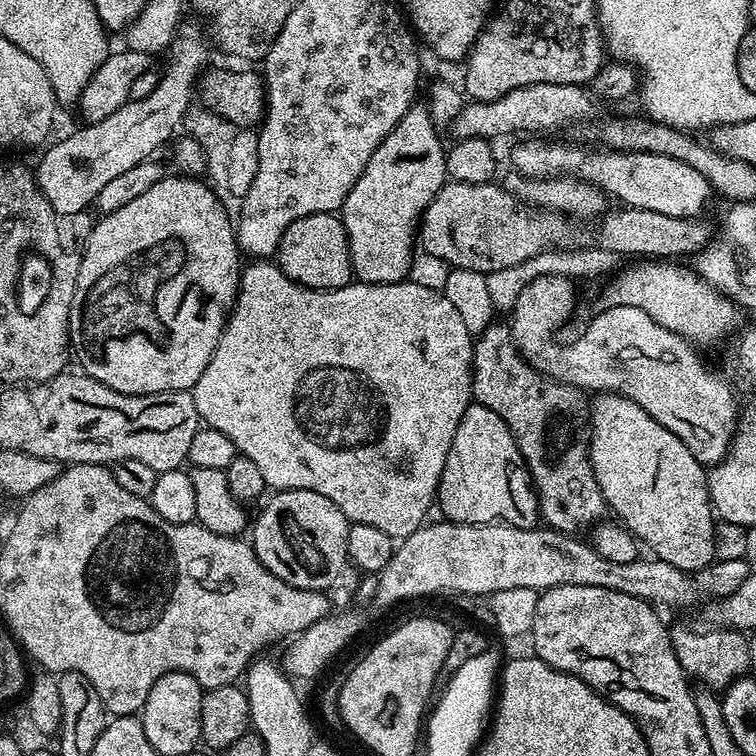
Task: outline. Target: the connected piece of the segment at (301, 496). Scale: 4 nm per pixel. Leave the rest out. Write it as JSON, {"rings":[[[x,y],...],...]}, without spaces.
{"rings":[[[285,488],[270,496],[267,497],[268,505],[257,516],[255,513],[254,523],[250,528],[250,533],[252,532],[250,543],[252,549],[256,551],[256,557],[262,562],[262,566],[266,566],[266,570],[270,570],[270,574],[282,578],[282,582],[290,586],[298,586],[302,590],[327,593],[328,588],[334,587],[339,582],[344,567],[349,567],[350,564],[349,520],[342,514],[342,510],[338,510],[338,506],[334,506],[334,502],[330,502],[330,498],[322,498],[322,494],[314,494],[314,490]]]}

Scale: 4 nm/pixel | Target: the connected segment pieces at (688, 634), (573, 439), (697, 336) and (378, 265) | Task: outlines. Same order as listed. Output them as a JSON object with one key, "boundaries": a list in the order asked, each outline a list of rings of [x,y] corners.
{"boundaries":[[[[672,624],[670,628],[672,649],[682,666],[684,675],[699,683],[705,688],[723,690],[735,680],[741,679],[746,670],[750,668],[750,650],[748,649],[748,636],[743,631],[735,628],[721,628],[719,626],[704,626],[704,629],[691,628],[688,624]]],[[[507,323],[492,324],[485,330],[481,336],[475,337],[472,345],[472,398],[473,401],[482,406],[486,406],[490,410],[494,410],[494,414],[498,414],[498,418],[502,418],[502,422],[506,422],[506,426],[510,426],[510,434],[514,434],[514,442],[518,446],[518,450],[524,459],[524,465],[528,468],[529,474],[532,476],[532,485],[536,488],[536,501],[540,504],[540,520],[547,527],[555,528],[557,532],[566,532],[569,534],[579,533],[579,528],[585,530],[591,529],[597,522],[605,519],[606,505],[604,495],[598,486],[598,478],[592,469],[592,463],[588,457],[588,441],[590,439],[590,400],[581,389],[577,388],[575,383],[568,382],[564,384],[560,380],[552,380],[548,376],[538,371],[534,366],[530,365],[520,356],[520,352],[516,349],[515,342],[512,340],[512,332]]],[[[632,262],[629,264],[632,264],[629,268],[621,267],[607,281],[607,283],[609,282],[608,289],[601,294],[599,302],[603,307],[638,306],[638,310],[646,310],[646,314],[650,314],[650,318],[654,318],[654,322],[658,322],[660,326],[666,326],[666,330],[674,330],[678,335],[691,340],[696,346],[712,344],[715,340],[730,335],[732,331],[735,333],[741,327],[740,314],[742,312],[735,301],[709,285],[691,267],[683,268],[680,265],[683,263],[680,262]]],[[[427,103],[413,104],[406,114],[386,134],[384,141],[370,154],[370,162],[366,162],[366,170],[354,182],[354,190],[346,194],[346,202],[340,207],[339,217],[344,224],[350,246],[350,262],[352,275],[361,284],[398,284],[409,279],[408,271],[412,268],[412,247],[418,244],[420,217],[424,208],[442,190],[449,179],[447,170],[446,148],[440,145],[440,136],[436,133],[434,113]]]]}

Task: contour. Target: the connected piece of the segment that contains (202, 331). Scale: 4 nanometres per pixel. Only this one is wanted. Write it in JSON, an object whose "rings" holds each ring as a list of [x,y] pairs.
{"rings":[[[165,174],[154,183],[147,192],[131,199],[126,206],[101,215],[93,223],[88,245],[84,247],[82,266],[78,270],[78,282],[74,290],[74,302],[70,310],[68,334],[71,343],[80,351],[79,367],[87,375],[93,376],[98,382],[110,386],[110,390],[118,390],[127,396],[142,394],[158,394],[159,392],[187,392],[202,378],[202,370],[210,362],[214,350],[218,346],[220,336],[232,307],[236,304],[236,295],[240,292],[240,274],[242,271],[242,253],[236,242],[236,229],[233,217],[228,217],[224,204],[200,181],[188,174]]]}

